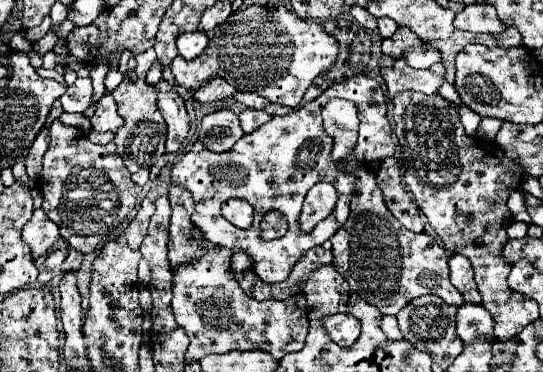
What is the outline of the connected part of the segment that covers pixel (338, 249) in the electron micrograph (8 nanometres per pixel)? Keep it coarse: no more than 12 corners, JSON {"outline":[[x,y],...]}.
{"outline":[[359,169],[333,267],[383,315],[433,293],[459,307],[449,257],[407,231]]}

